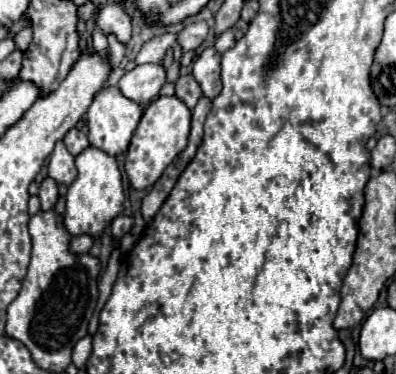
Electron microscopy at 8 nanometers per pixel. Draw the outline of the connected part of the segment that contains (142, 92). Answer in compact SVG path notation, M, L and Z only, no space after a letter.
M142 64L126 72L120 78L118 88L126 98L138 102L140 106L146 106L158 96L164 82L166 82L166 68L162 64Z

